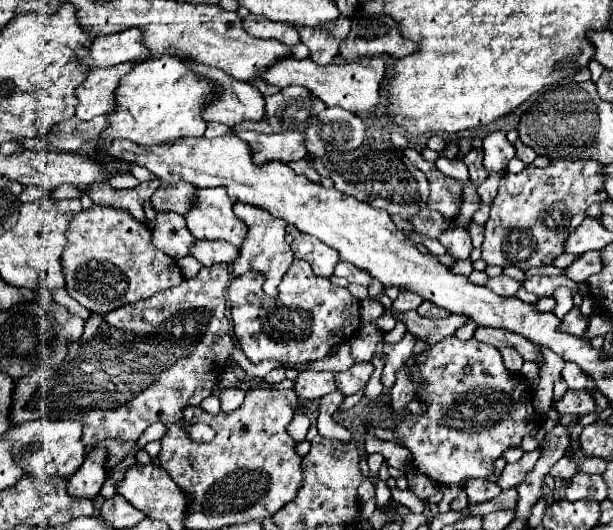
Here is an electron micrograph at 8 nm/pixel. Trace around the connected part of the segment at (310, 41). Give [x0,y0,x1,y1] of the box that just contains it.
[295,16,351,66]

